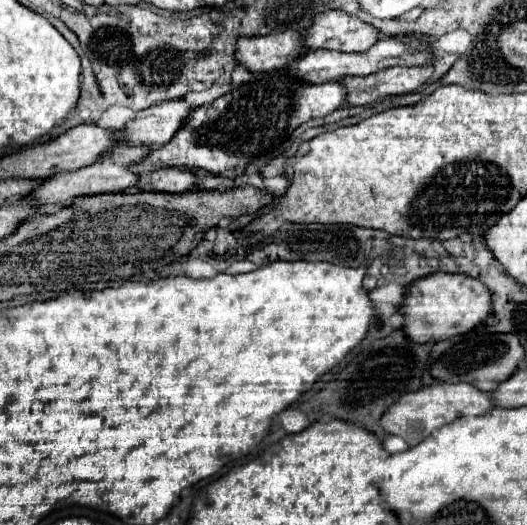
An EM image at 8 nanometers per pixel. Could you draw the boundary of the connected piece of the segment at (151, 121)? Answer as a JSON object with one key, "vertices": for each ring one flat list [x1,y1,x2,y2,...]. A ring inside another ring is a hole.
{"vertices":[[172,99,148,107,124,125,126,141,150,147,164,145,172,139,172,135,178,133,186,117,190,117,190,111,194,111,194,107,188,105,186,99]]}

